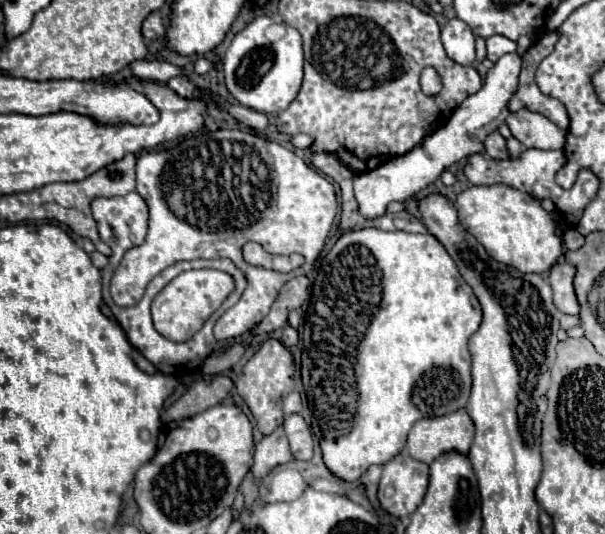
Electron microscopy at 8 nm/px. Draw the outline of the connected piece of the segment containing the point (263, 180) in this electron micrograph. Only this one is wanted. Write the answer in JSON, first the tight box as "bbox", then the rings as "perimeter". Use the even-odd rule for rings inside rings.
{"bbox":[110,129,338,341],"perimeter":[[[240,129],[200,133],[182,139],[170,149],[144,151],[136,161],[136,177],[136,193],[148,205],[148,235],[144,245],[130,249],[122,257],[110,285],[112,299],[120,307],[138,303],[146,285],[178,261],[230,257],[244,271],[248,287],[242,299],[216,321],[214,337],[218,341],[234,339],[254,329],[268,315],[280,287],[288,279],[312,269],[338,211],[330,181],[308,167],[294,151]],[[248,241],[264,243],[264,249],[276,251],[276,255],[304,255],[302,269],[278,273],[246,263],[242,259],[242,247]]]}

